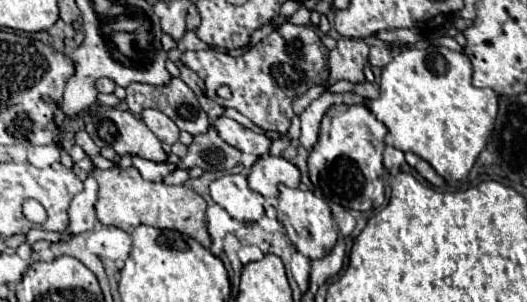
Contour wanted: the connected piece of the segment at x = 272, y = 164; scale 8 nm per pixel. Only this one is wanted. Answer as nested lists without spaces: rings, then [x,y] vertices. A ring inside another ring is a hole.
[[[259,157],[249,175],[247,175],[249,187],[257,193],[261,193],[263,197],[277,197],[279,183],[285,183],[287,187],[297,187],[299,185],[299,169],[289,163],[283,157]]]

